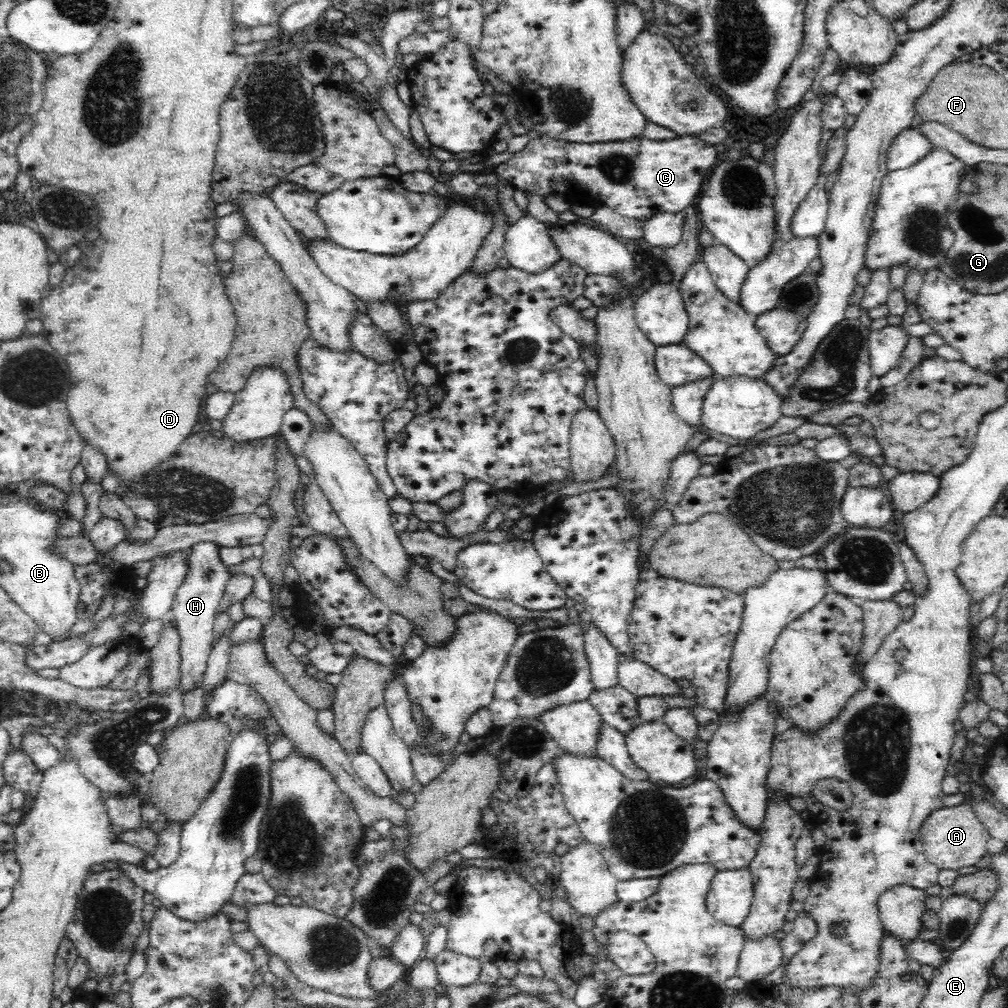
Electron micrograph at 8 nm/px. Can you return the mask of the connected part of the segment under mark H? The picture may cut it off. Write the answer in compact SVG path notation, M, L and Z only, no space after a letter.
M198 543L191 547L188 556L187 577L176 591L171 610L176 621L181 642L179 646L181 680L178 686L182 694L200 685L203 679L214 639L217 608L230 578L228 568L219 556L221 546L214 543Z

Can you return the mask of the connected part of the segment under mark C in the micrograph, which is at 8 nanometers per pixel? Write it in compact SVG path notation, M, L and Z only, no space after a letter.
M541 135L530 140L521 152L516 152L507 162L496 165L495 172L505 178L514 188L530 191L541 197L562 194L571 204L585 202L594 207L607 206L636 220L648 220L655 212L684 211L694 203L702 185L710 176L718 160L717 152L697 136L676 137L670 140L650 140L646 137L630 138L620 142L568 143Z

